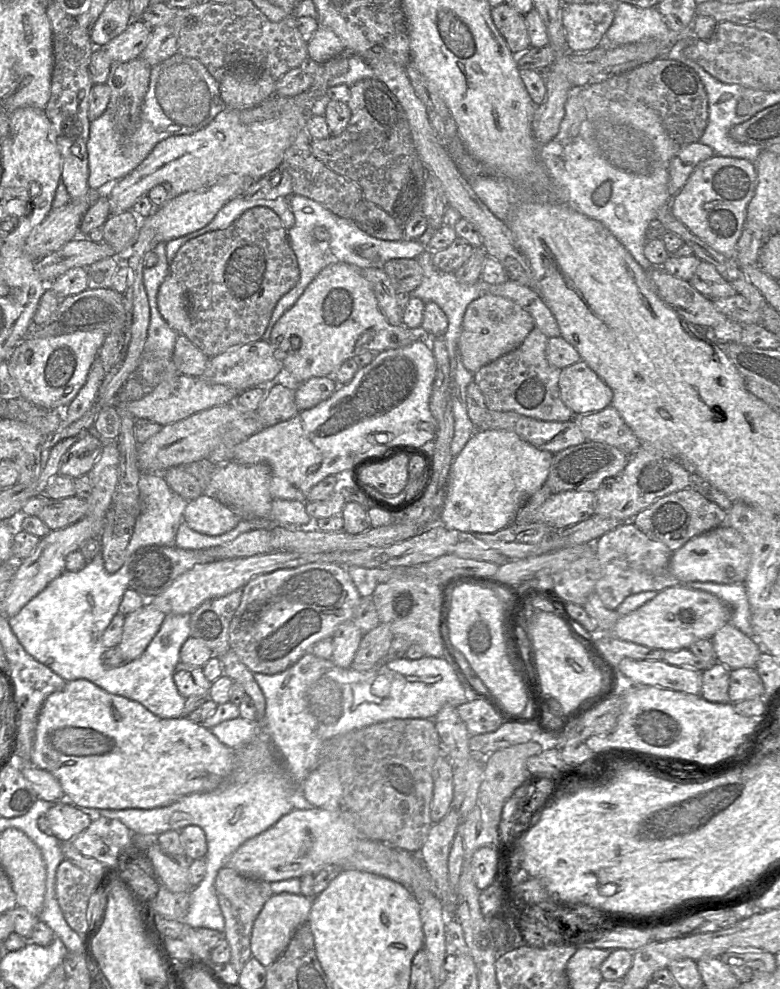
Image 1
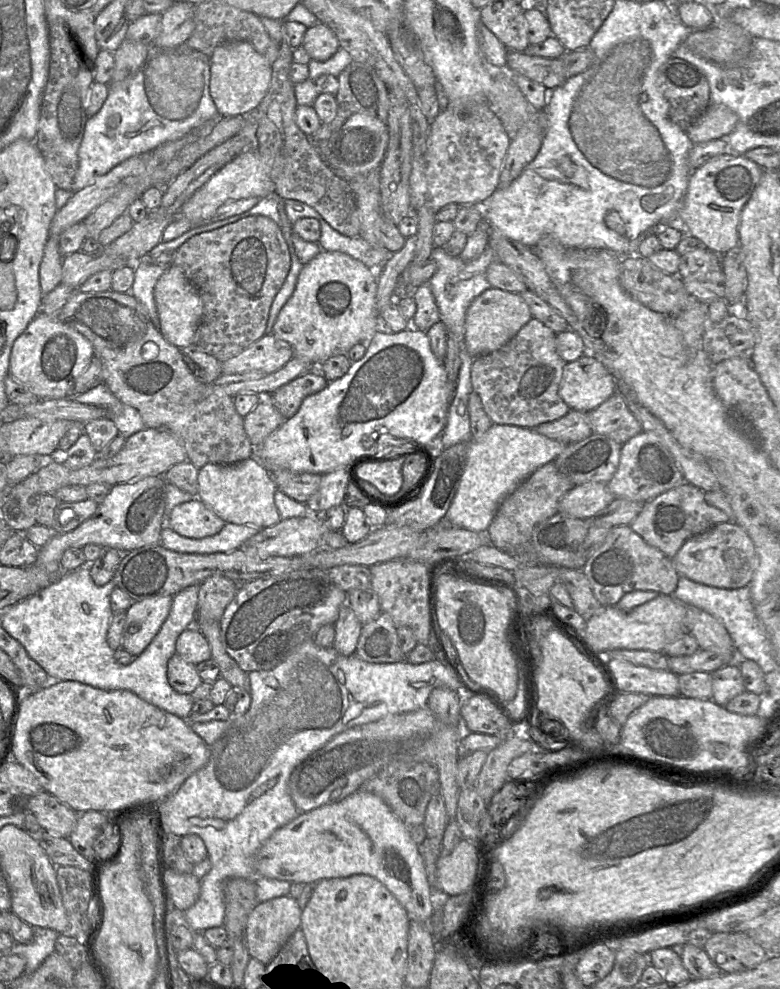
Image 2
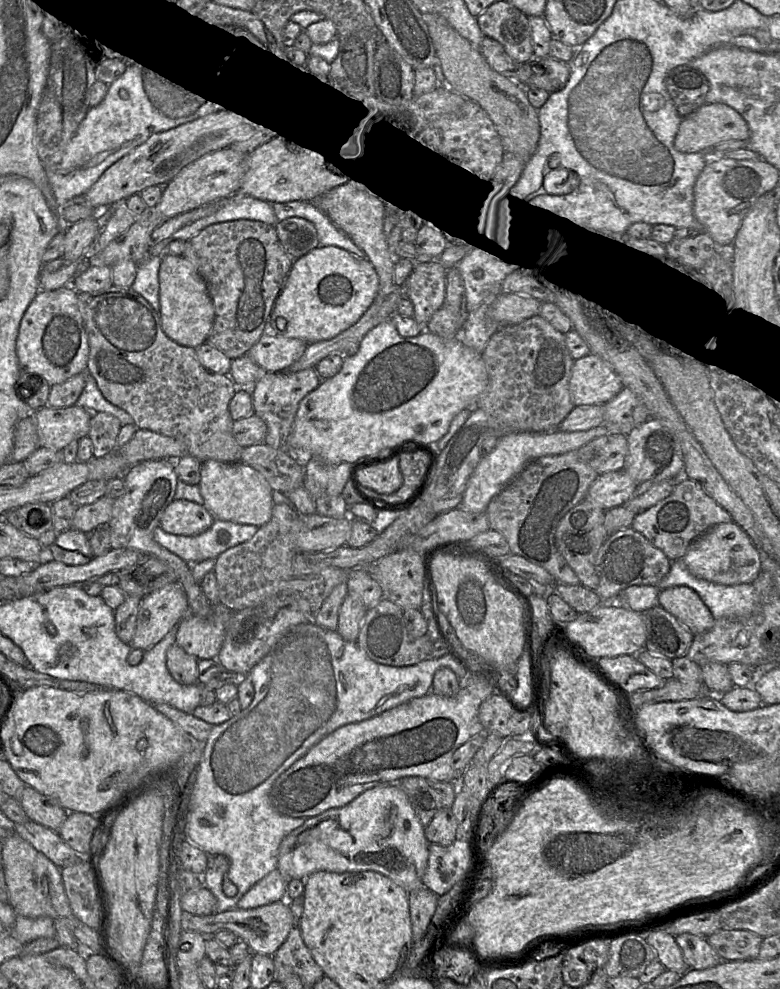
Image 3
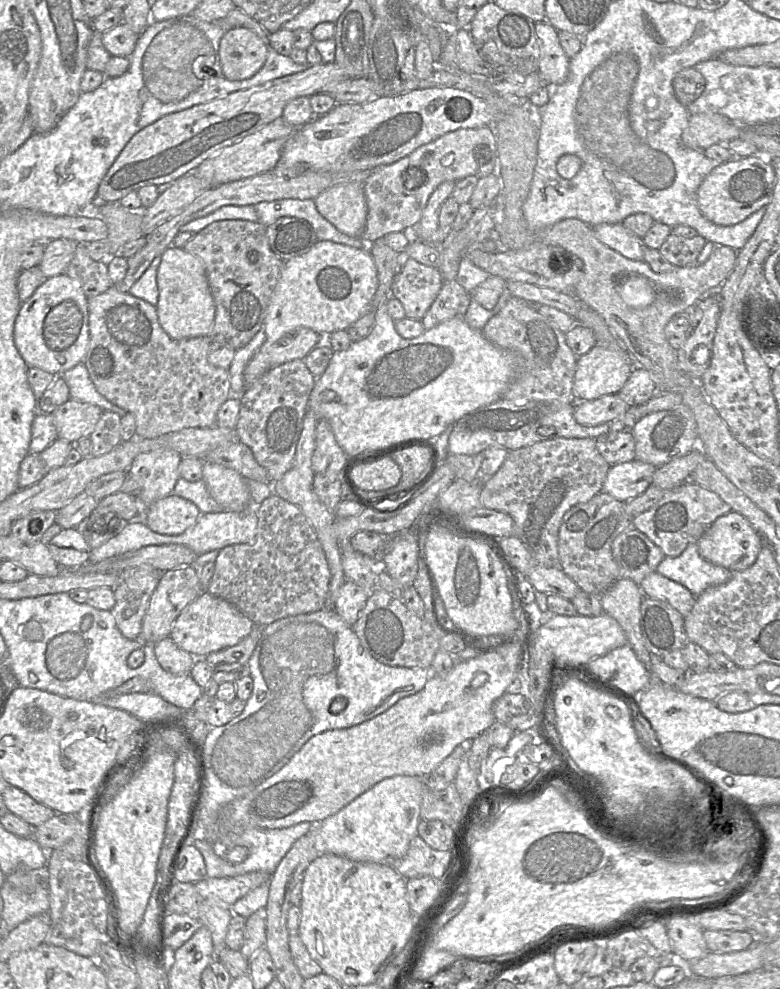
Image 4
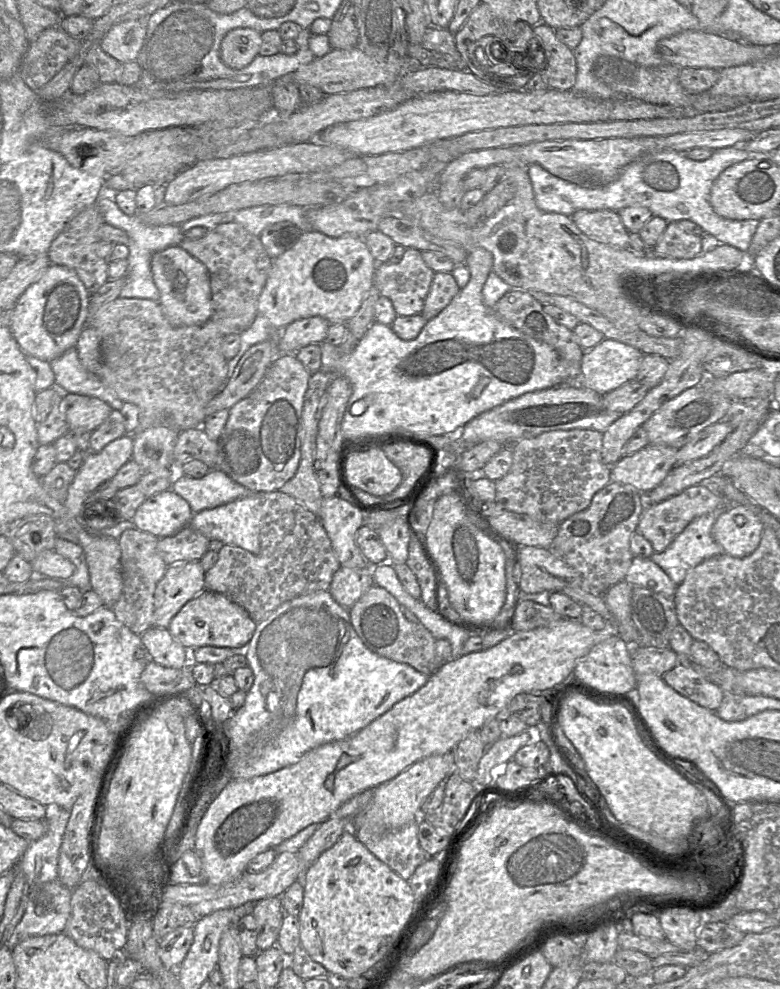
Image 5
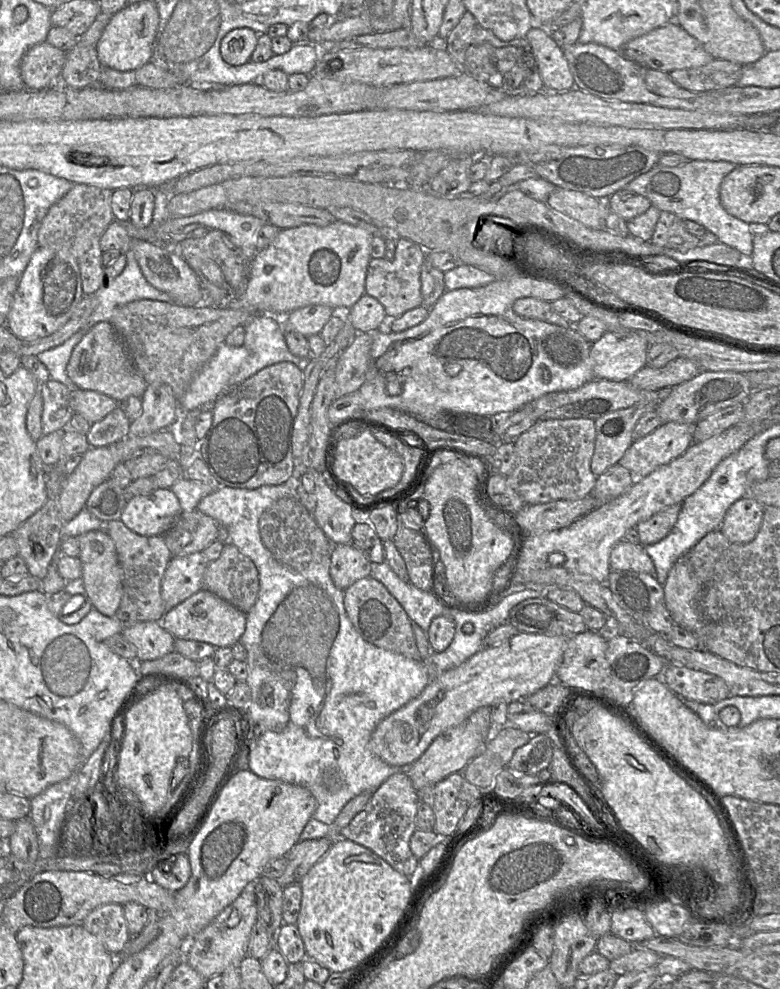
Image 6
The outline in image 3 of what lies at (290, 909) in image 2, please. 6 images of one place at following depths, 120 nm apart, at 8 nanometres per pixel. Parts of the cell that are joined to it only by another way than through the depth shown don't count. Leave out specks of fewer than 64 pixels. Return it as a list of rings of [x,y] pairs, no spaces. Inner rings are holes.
[[[286,899],[251,909],[234,908],[228,911],[213,913],[206,916],[193,915],[187,911],[182,912],[182,931],[198,932],[206,937],[220,930],[230,930],[239,940],[247,943],[252,953],[273,956],[287,939],[289,932],[295,926],[295,919]]]

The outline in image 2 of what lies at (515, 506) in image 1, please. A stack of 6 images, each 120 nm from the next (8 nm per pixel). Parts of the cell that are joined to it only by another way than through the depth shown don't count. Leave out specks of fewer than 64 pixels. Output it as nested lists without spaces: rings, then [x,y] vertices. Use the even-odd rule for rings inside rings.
[[[492,424],[480,439],[470,441],[464,472],[444,520],[454,527],[485,533],[501,502],[535,470],[554,461],[566,447],[534,429]]]

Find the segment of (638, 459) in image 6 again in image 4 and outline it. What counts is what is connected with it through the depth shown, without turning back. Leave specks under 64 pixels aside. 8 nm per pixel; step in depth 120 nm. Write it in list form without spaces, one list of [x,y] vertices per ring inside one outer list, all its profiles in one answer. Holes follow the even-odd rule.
[[[638,460],[610,466],[602,491],[626,502],[642,494],[652,483],[656,467]]]

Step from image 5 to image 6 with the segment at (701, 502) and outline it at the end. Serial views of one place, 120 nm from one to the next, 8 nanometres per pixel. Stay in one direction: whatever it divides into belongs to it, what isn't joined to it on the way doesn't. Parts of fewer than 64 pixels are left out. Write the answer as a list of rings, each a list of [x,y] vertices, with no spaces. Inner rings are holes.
[[[681,503],[669,506],[649,519],[640,522],[635,528],[642,545],[651,545],[662,540],[674,527]]]

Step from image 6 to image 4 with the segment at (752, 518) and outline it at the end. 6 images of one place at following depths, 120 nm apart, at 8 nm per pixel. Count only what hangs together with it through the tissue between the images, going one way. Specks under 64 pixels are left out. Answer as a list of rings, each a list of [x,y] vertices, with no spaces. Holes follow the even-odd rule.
[[[733,510],[718,517],[697,540],[700,556],[713,565],[735,573],[749,568],[757,559],[762,540],[750,522]]]

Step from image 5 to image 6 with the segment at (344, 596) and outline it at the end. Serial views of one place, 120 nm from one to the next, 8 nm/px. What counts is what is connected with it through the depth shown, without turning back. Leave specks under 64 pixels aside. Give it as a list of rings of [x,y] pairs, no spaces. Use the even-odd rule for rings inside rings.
[[[352,543],[334,545],[329,572],[335,586],[344,591],[357,580],[370,576],[371,562]]]

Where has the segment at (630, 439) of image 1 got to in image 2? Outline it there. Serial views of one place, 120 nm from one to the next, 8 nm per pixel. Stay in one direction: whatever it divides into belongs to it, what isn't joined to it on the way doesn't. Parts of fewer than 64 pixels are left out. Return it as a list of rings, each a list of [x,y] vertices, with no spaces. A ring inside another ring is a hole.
[[[617,391],[588,412],[588,417],[593,434],[607,436],[621,445],[643,431],[625,398]]]

